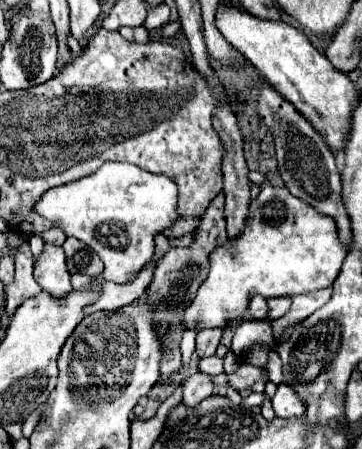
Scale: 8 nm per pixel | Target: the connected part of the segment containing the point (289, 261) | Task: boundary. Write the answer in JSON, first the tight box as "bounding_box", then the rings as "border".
{"bounding_box":[184,183,346,331],"border":[[[264,183],[260,195],[250,203],[250,213],[242,235],[234,241],[228,241],[226,247],[218,247],[210,255],[210,275],[200,285],[192,305],[184,311],[184,325],[186,329],[196,327],[198,331],[206,327],[224,329],[226,325],[232,325],[232,321],[238,319],[248,309],[248,299],[256,293],[272,295],[272,297],[282,297],[282,295],[292,297],[300,293],[326,289],[338,277],[344,257],[346,257],[346,247],[338,239],[338,227],[332,217],[324,213],[320,215],[320,211],[294,197],[288,189],[284,187],[276,189]]]}

